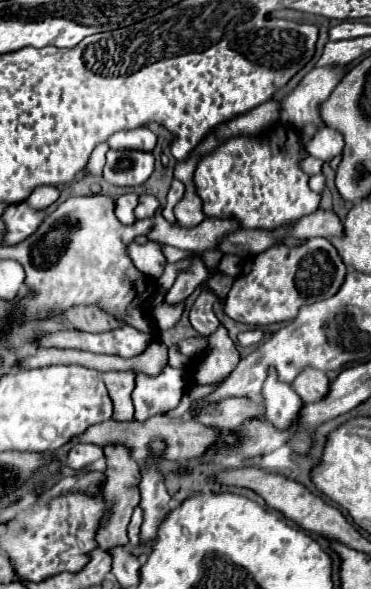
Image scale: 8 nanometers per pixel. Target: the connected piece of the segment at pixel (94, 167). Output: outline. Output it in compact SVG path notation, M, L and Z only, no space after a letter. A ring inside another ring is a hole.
M103 142L103 144L99 144L95 150L93 150L93 154L91 154L91 158L89 158L89 162L87 162L87 166L85 166L85 174L91 174L91 176L101 176L103 167L106 162L106 152L109 150L109 146Z

